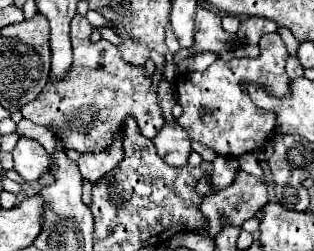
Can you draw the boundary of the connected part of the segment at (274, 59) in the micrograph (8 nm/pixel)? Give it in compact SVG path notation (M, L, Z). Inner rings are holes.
M274 33L272 37L262 37L258 47L260 47L258 59L230 59L228 63L222 63L222 59L218 59L206 71L192 71L192 73L184 71L176 77L176 97L178 97L178 103L184 109L182 115L176 119L178 125L188 131L192 141L200 141L200 143L204 143L206 147L214 149L216 153L220 153L224 157L240 157L244 153L256 151L258 147L262 147L266 143L266 139L272 135L272 131L276 127L276 113L256 107L252 103L248 91L244 89L246 83L262 85L268 95L274 95L278 99L288 99L290 97L290 83L292 81L286 73L288 49L286 49L284 41L280 39L278 33Z

